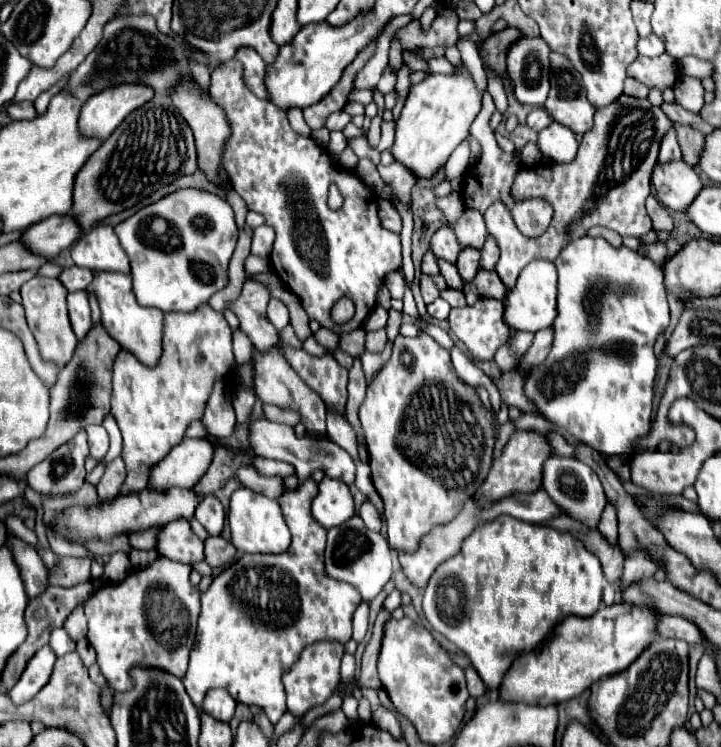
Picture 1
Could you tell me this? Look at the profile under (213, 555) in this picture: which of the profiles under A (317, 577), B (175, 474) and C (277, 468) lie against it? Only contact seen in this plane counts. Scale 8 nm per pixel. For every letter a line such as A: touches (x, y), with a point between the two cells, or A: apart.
A: touches (232, 562)
B: apart
C: apart

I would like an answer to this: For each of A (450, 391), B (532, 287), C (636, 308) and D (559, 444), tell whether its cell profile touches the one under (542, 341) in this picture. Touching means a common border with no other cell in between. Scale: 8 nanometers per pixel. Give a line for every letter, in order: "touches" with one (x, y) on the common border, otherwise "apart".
A: apart
B: touches (544, 328)
C: touches (546, 356)
D: apart

